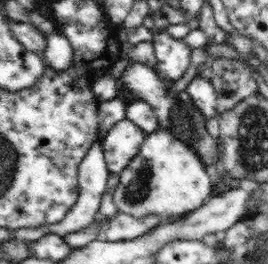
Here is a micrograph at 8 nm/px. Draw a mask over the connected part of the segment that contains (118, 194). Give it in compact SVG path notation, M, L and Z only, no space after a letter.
M159 126L156 131L147 134L138 155L121 171L120 183L113 193L113 202L121 213L132 215L138 219L154 215L160 219L180 218L203 207L212 193L211 179L202 160L196 152L188 148L184 141L174 137L165 127Z

